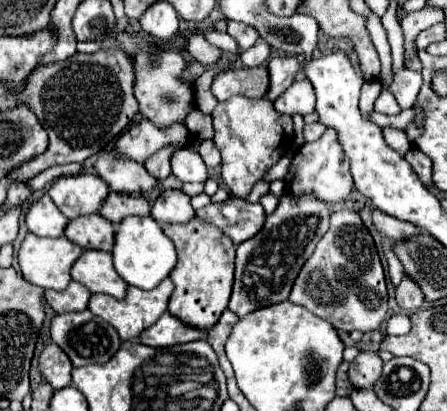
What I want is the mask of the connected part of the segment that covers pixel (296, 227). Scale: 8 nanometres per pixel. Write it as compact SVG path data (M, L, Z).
M283 195L279 207L267 217L259 235L243 241L237 247L235 285L229 311L233 311L237 317L245 317L259 307L285 301L301 267L315 251L317 241L327 233L329 215L329 205L321 199L315 199L315 195Z

